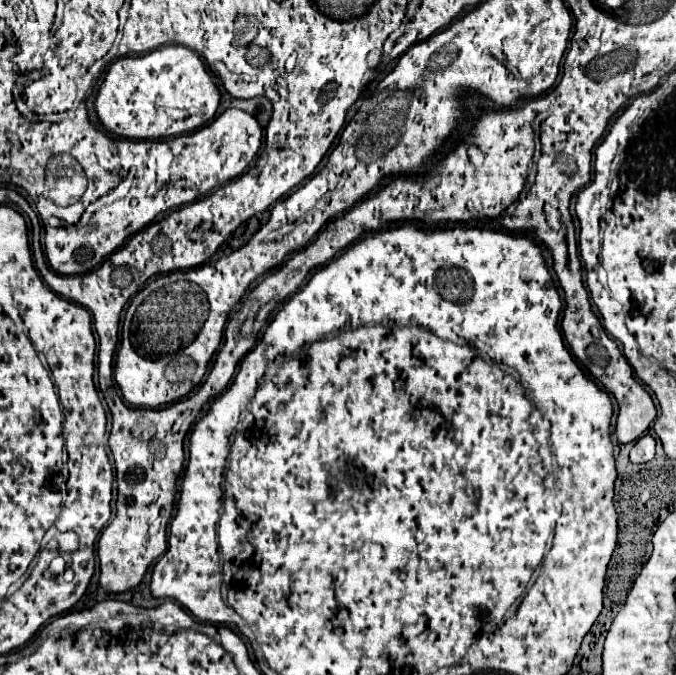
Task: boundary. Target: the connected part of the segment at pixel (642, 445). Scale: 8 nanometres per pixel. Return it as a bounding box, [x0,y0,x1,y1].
[630,434,656,464]

